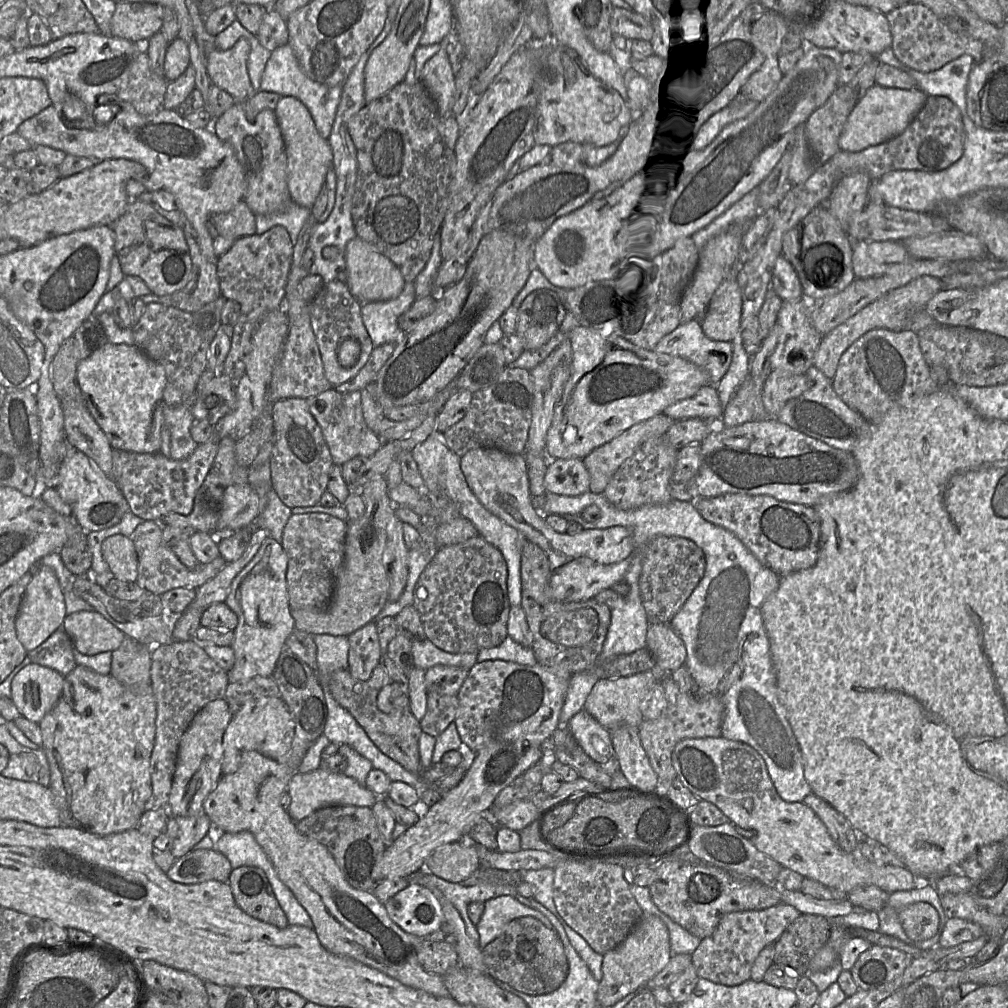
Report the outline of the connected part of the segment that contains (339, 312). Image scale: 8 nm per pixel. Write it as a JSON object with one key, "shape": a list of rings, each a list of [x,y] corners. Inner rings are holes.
{"shape":[[[343,279],[325,282],[309,303],[310,324],[316,337],[324,374],[332,386],[338,386],[354,378],[368,361],[374,349],[373,342],[361,317],[362,304],[350,292]],[[346,339],[355,339],[360,343],[361,351],[357,363],[350,368],[340,365],[337,357],[339,345]]]}

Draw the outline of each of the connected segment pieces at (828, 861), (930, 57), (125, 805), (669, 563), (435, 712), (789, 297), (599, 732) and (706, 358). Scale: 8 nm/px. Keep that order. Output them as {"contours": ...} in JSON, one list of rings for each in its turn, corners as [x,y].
{"contours":[[[[721,736],[687,738],[673,749],[672,763],[686,788],[717,806],[734,825],[749,830],[756,848],[782,867],[846,893],[862,885],[876,885],[888,893],[919,886],[917,877],[905,867],[876,865],[863,857],[858,848],[854,853],[841,850],[809,806],[804,802],[786,802],[779,796],[764,759],[748,744]]],[[[906,2],[885,14],[885,17],[892,34],[891,48],[896,58],[911,69],[927,73],[962,55],[972,56],[975,61],[983,58],[983,42],[951,31],[924,5]]],[[[77,665],[65,676],[63,691],[58,702],[38,724],[43,737],[41,748],[46,754],[50,768],[49,788],[55,797],[56,805],[63,823],[62,826],[79,828],[101,836],[137,828],[143,813],[146,811],[147,801],[152,795],[150,758],[155,743],[156,716],[157,706],[153,693],[147,695],[136,694],[119,683],[111,674],[102,675],[85,666]]],[[[656,536],[641,551],[641,574],[638,581],[642,605],[645,609],[648,626],[652,623],[668,624],[683,607],[704,576],[706,560],[703,550],[692,540],[677,536]]],[[[427,690],[426,697],[427,709],[419,721],[420,727],[424,733],[437,737],[454,722],[459,707],[458,696]]],[[[783,254],[778,257],[775,263],[770,287],[782,301],[795,301],[804,298],[797,273]]],[[[585,710],[575,714],[567,725],[577,743],[595,762],[606,763],[615,756],[611,732]]],[[[697,319],[681,323],[660,339],[653,349],[657,353],[679,356],[709,373],[711,385],[727,373],[732,361],[731,342],[708,338]]]]}

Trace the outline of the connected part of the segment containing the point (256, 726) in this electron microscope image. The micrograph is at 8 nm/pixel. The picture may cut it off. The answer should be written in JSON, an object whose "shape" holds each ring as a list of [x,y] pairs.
{"shape":[[[258,698],[246,702],[235,714],[223,735],[222,775],[235,773],[240,766],[243,751],[256,751],[277,761],[286,755],[294,737],[294,720],[281,698]]]}

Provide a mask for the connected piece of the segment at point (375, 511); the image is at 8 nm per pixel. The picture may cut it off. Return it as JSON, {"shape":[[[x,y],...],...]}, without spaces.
{"shape":[[[377,476],[358,491],[365,502],[364,515],[348,523],[344,561],[335,581],[329,606],[324,610],[291,610],[297,630],[311,635],[330,634],[349,636],[376,618],[389,601],[389,580],[383,565],[383,552],[387,542],[387,524],[395,516],[395,504],[388,496],[385,476]]]}

